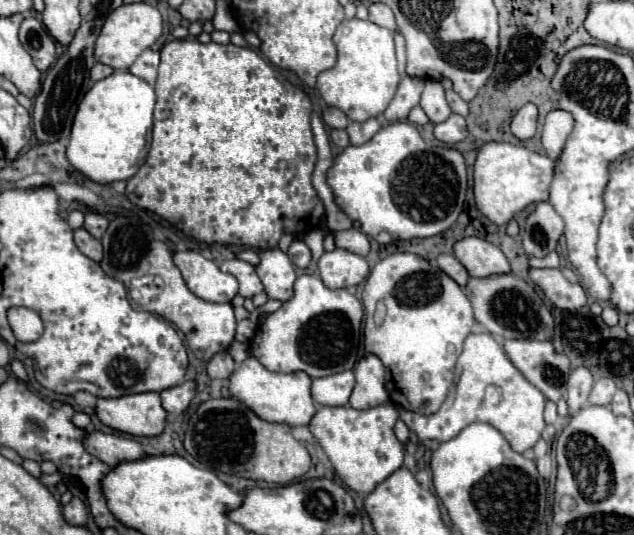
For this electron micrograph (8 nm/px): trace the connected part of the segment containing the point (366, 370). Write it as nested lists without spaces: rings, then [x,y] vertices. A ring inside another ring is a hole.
[[[376,355],[362,357],[354,369],[354,375],[356,387],[350,397],[350,405],[354,409],[372,409],[390,399],[384,387],[384,365]]]

